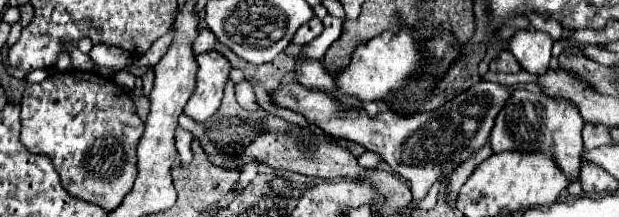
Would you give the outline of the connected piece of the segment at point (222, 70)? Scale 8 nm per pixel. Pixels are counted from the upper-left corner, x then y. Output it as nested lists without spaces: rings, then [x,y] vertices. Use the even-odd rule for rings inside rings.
[[[217,51],[197,55],[197,63],[199,71],[197,71],[195,91],[187,101],[183,113],[193,121],[201,123],[209,119],[221,105],[223,87],[231,73],[231,63]]]

